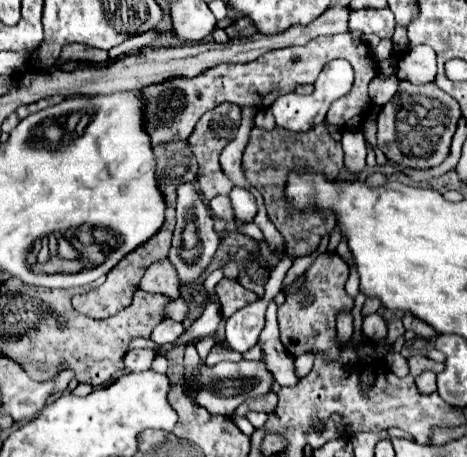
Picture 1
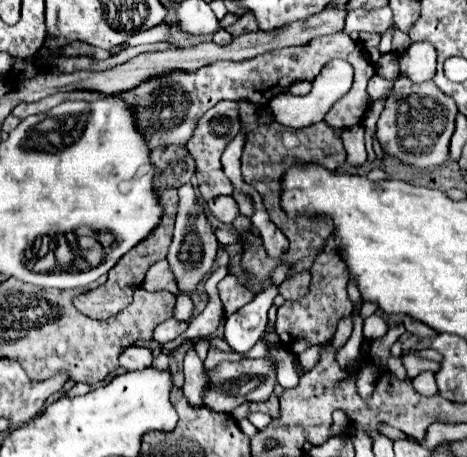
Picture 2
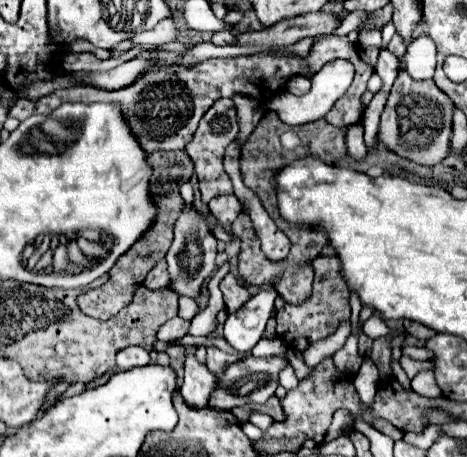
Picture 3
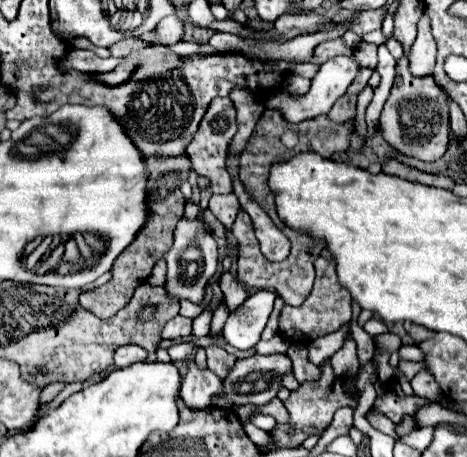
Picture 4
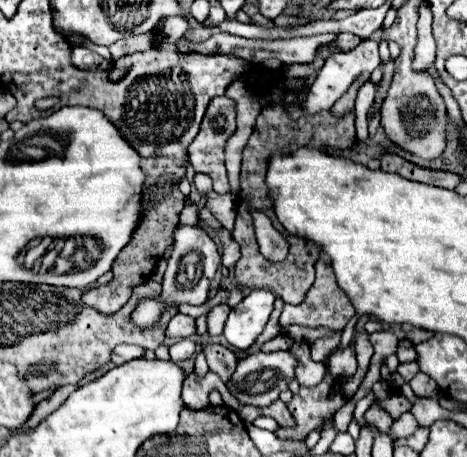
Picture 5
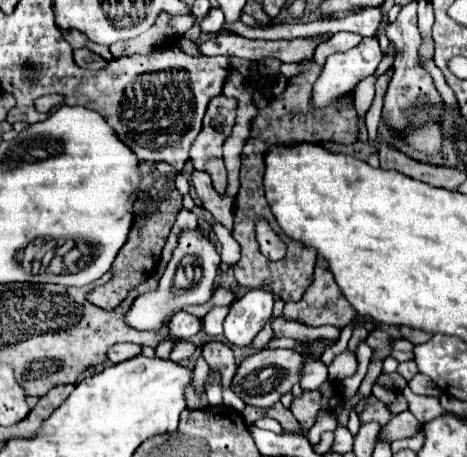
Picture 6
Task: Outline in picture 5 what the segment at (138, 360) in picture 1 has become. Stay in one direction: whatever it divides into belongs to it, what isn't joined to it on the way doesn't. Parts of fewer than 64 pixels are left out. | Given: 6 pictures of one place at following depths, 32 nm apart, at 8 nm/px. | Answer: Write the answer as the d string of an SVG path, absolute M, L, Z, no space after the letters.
M118 344L114 350L112 350L112 364L114 366L120 366L128 360L134 360L134 358L142 358L144 356L144 348L140 346L134 346L134 344Z

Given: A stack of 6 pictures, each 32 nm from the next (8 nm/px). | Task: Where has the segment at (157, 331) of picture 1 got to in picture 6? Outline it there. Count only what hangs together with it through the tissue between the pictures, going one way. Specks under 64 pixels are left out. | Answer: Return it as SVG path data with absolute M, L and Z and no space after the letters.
M178 312L170 320L170 332L178 340L186 340L190 336L196 336L202 330L202 318L192 316L190 312Z

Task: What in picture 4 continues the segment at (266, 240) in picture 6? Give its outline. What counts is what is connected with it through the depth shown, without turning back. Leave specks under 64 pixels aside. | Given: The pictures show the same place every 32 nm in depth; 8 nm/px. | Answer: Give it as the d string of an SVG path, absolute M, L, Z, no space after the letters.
M239 176L233 178L233 192L238 196L242 208L246 208L246 212L250 214L250 218L254 222L254 230L256 230L256 238L260 242L262 254L272 262L284 260L290 252L288 238L272 224L268 214L256 202L252 202L252 196L248 196L244 186L240 184Z

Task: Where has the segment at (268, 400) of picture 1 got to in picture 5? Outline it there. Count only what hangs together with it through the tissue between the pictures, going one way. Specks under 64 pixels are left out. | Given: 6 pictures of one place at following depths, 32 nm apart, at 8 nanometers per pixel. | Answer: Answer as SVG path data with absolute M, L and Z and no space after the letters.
M280 400L270 404L268 408L262 408L262 414L272 416L282 428L292 428L292 424L296 424L296 420L292 420L292 414L288 412L288 408Z

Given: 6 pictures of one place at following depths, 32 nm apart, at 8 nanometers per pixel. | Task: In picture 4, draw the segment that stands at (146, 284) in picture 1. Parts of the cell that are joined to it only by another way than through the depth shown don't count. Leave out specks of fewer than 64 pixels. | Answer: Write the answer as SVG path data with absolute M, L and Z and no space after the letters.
M160 260L160 262L154 266L152 274L148 276L148 282L162 286L162 284L164 284L164 278L166 278L166 260Z

